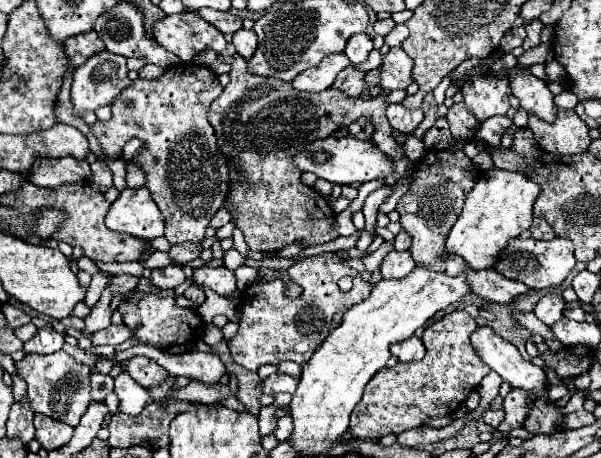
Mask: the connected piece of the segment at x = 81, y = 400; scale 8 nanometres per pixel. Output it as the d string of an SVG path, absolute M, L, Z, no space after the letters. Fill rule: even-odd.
M64 351L52 355L26 355L16 363L18 375L28 383L28 403L34 413L48 415L76 427L90 403L90 369Z

